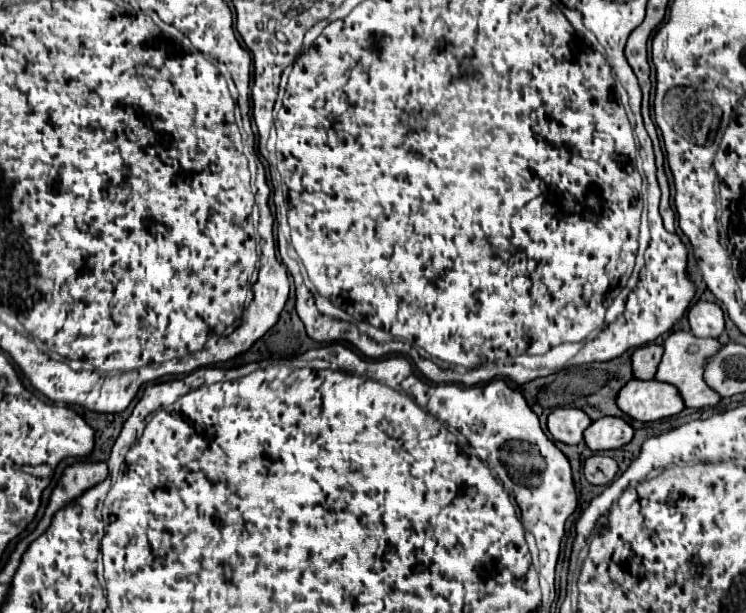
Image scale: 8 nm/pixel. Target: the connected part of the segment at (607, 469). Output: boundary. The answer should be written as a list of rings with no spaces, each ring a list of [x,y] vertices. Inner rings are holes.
[[[594,454],[584,462],[584,476],[590,484],[608,486],[616,474],[618,474],[618,462],[610,456]]]

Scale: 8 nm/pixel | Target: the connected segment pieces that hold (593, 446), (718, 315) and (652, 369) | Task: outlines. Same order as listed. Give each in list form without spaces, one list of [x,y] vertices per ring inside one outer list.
[[[604,416],[586,430],[584,442],[590,450],[600,452],[600,450],[612,450],[612,448],[622,448],[634,438],[634,428],[630,422],[618,416]]]
[[[696,302],[690,310],[688,310],[688,320],[690,320],[690,328],[696,336],[710,336],[710,338],[718,338],[724,328],[724,312],[716,302]]]
[[[648,344],[638,348],[632,354],[632,368],[634,368],[634,378],[640,380],[652,380],[656,376],[658,364],[662,360],[664,354],[664,346],[660,344]]]

